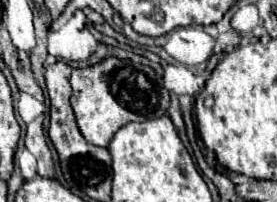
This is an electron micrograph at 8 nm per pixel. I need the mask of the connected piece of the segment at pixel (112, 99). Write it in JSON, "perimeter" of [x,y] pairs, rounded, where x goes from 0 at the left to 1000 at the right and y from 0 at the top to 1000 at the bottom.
{"perimeter":[[[390,282],[339,332],[267,342],[253,381],[253,421],[260,421],[253,510],[289,658],[318,708],[347,728],[390,728],[412,658],[455,609],[469,599],[513,609],[527,599],[534,559],[549,559],[549,589],[592,579],[614,540],[614,450],[592,431],[585,371],[570,371],[534,322],[477,312],[469,292]]]}

